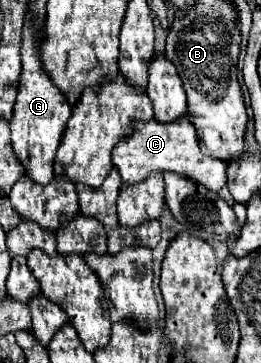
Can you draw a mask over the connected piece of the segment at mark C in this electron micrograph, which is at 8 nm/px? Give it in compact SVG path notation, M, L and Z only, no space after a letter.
M188 114L180 116L170 124L162 124L154 118L146 120L146 124L142 124L142 128L134 132L134 136L126 136L126 140L118 140L112 152L112 164L118 168L122 180L128 184L140 182L156 170L160 172L174 170L200 184L206 184L214 192L218 192L226 184L226 164L222 164L222 160L214 160L200 152L198 134L194 124L190 124Z

